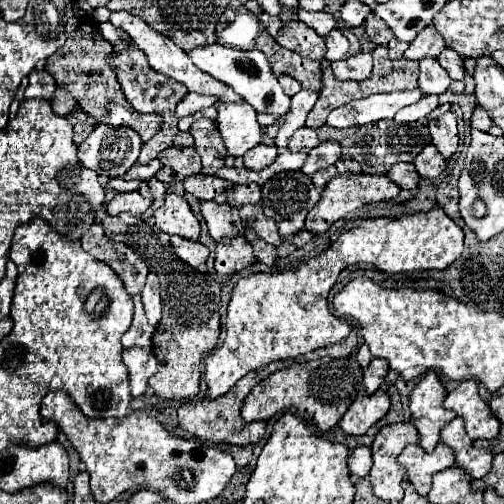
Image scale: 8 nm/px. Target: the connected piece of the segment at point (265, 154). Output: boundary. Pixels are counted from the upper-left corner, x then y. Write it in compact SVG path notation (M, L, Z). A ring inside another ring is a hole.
M259 143L259 145L255 145L253 149L249 149L249 151L243 155L243 159L245 159L245 167L247 167L247 169L251 169L251 171L261 171L261 169L269 167L269 165L275 161L277 155L279 155L279 151L277 151L275 145L263 145L263 143Z

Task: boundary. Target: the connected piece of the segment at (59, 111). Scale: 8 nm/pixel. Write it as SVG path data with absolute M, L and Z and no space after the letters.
M57 87L57 89L55 89L55 95L53 95L51 105L53 105L55 115L63 115L63 117L67 115L67 111L73 111L73 107L77 107L77 105L75 105L73 95L71 95L71 93L67 93L67 91L63 91L61 87Z

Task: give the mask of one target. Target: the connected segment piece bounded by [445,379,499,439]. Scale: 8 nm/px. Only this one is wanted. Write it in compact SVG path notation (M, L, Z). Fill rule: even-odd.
M473 379L461 381L447 395L445 407L465 419L465 429L471 439L495 439L499 435L499 419L491 413L489 403L479 397L479 387Z

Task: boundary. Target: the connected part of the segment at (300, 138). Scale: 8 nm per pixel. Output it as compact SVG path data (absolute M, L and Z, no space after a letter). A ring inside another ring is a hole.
M301 127L287 141L287 149L289 151L311 151L317 145L319 145L317 129L309 129L309 127Z

